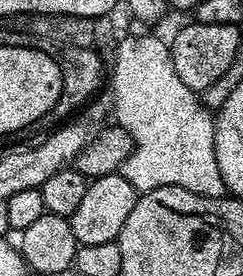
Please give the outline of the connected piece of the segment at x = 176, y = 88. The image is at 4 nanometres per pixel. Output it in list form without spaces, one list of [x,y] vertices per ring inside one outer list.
[[[146,33],[143,35],[126,34],[127,37],[117,47],[117,56],[113,59],[113,95],[117,100],[113,103],[113,111],[117,114],[115,119],[116,126],[127,129],[127,133],[131,133],[133,138],[133,152],[131,157],[127,157],[127,161],[121,166],[120,174],[127,181],[131,181],[131,185],[138,193],[144,193],[151,189],[159,189],[160,187],[182,187],[191,193],[199,193],[203,197],[211,197],[212,199],[222,198],[226,194],[225,182],[223,181],[223,173],[219,173],[219,161],[215,155],[215,115],[210,108],[206,107],[204,102],[199,98],[198,92],[187,89],[187,85],[183,85],[183,81],[179,78],[179,73],[175,73],[175,65],[173,64],[173,53],[168,42],[165,43],[157,35]]]

